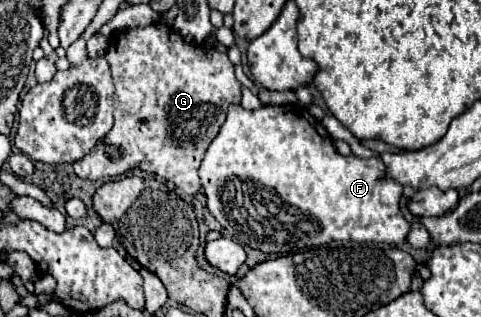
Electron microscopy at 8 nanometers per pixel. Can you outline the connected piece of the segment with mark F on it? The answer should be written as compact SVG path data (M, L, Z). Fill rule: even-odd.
M230 105L228 107L228 117L226 123L222 125L220 133L216 135L216 139L210 143L206 157L200 165L200 181L202 181L202 191L206 195L206 207L208 211L214 215L214 219L242 245L250 245L252 249L260 249L264 253L278 253L278 255L288 255L288 253L296 253L296 251L306 251L314 245L322 245L322 243L330 243L330 241L358 241L358 243L370 243L370 241L378 241L378 243L390 243L390 245L398 245L408 237L410 231L410 221L404 219L402 211L400 211L400 189L396 187L394 179L388 179L384 173L384 163L380 157L370 157L370 159L360 159L354 155L340 155L334 149L332 137L328 135L328 131L324 129L324 125L312 117L308 113L308 109L304 105L280 105L280 107L272 107L272 105L262 105L258 109L246 111L242 105Z

